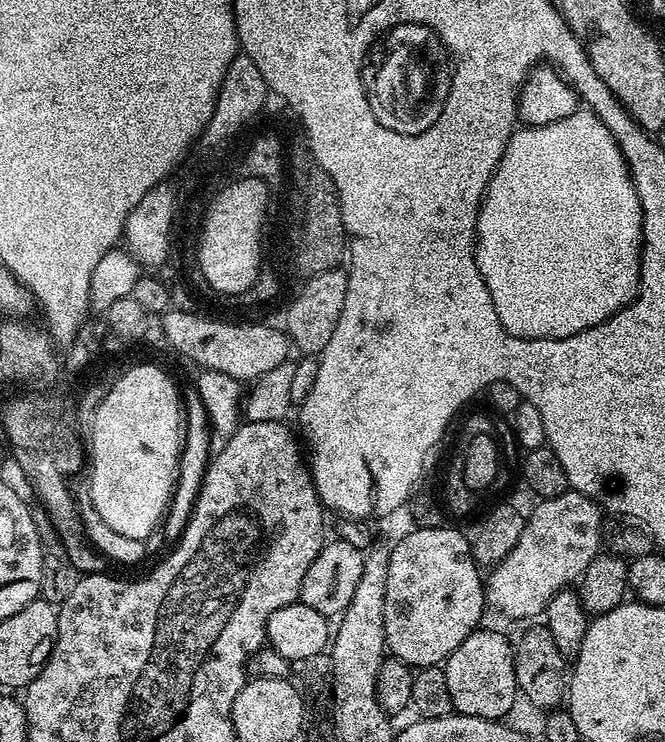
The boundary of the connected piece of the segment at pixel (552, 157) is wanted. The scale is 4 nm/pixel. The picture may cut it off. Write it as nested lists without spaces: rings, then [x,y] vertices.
[[[579,110],[568,118],[562,118],[561,121],[550,122],[548,125],[520,126],[513,131],[511,138],[508,140],[506,150],[502,154],[502,158],[498,162],[498,166],[494,170],[494,174],[488,183],[488,189],[484,191],[484,197],[480,199],[480,213],[476,219],[476,242],[474,245],[474,255],[476,265],[482,274],[482,280],[486,286],[486,290],[490,290],[490,302],[494,302],[494,314],[498,314],[498,322],[502,322],[502,326],[511,334],[518,338],[526,338],[527,340],[561,340],[562,338],[570,338],[574,334],[578,334],[587,328],[598,326],[602,322],[606,322],[616,312],[621,312],[628,304],[636,299],[636,295],[640,293],[640,250],[644,242],[644,211],[640,205],[640,199],[636,193],[636,187],[632,181],[632,174],[628,171],[628,163],[624,161],[622,150],[618,146],[618,142],[614,138],[614,134],[610,134],[610,130],[606,125],[594,115],[591,110]]]

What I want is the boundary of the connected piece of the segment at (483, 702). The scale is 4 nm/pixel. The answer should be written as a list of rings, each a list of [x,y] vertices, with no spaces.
[[[477,630],[470,633],[466,642],[462,642],[458,650],[454,650],[454,654],[450,654],[444,661],[442,667],[446,674],[446,686],[450,690],[452,707],[459,715],[503,721],[504,715],[515,706],[516,696],[518,700],[516,675],[514,674],[514,648],[510,640],[508,644],[507,638],[502,633],[484,631]]]

